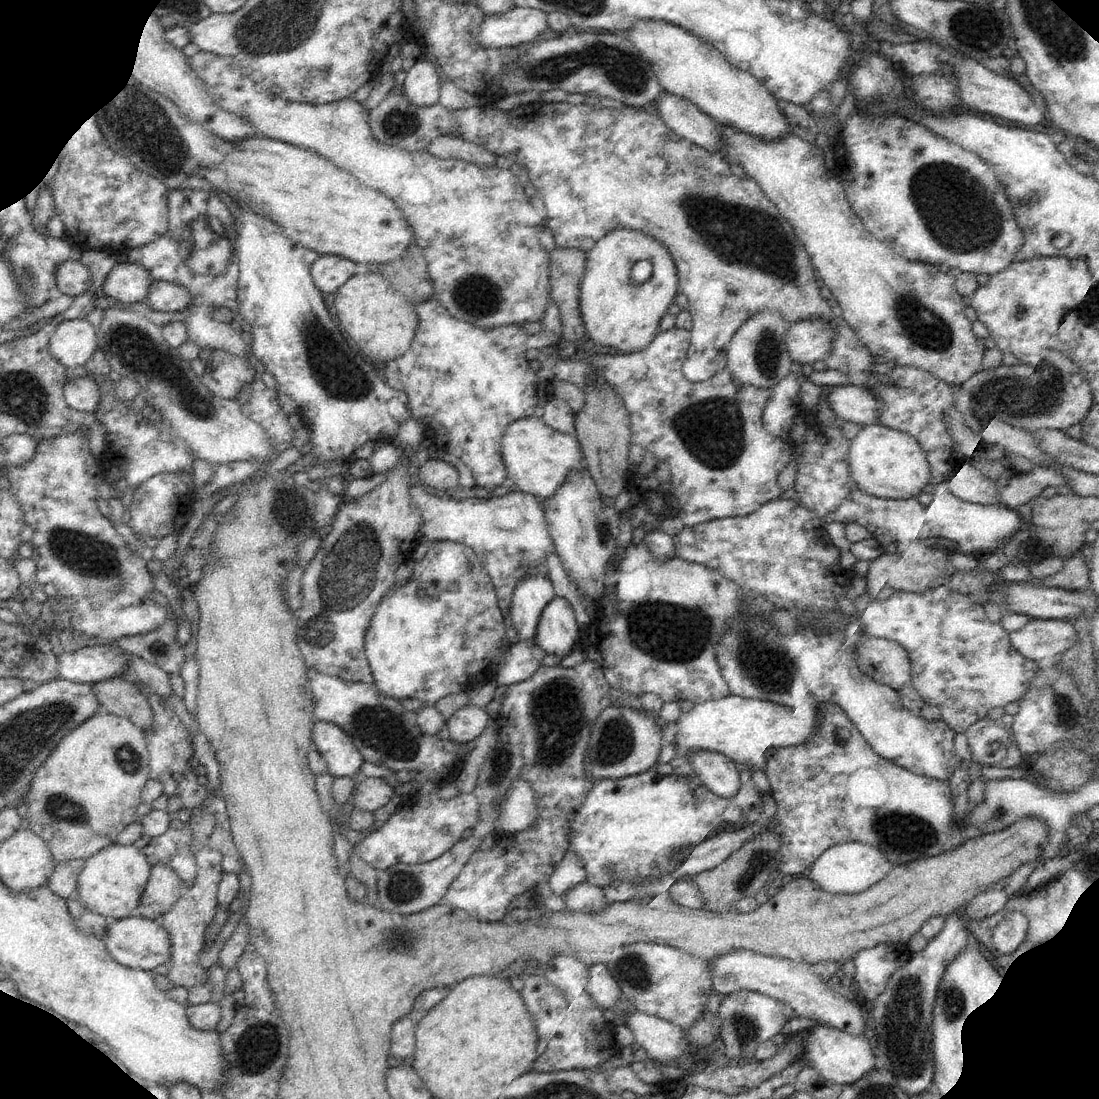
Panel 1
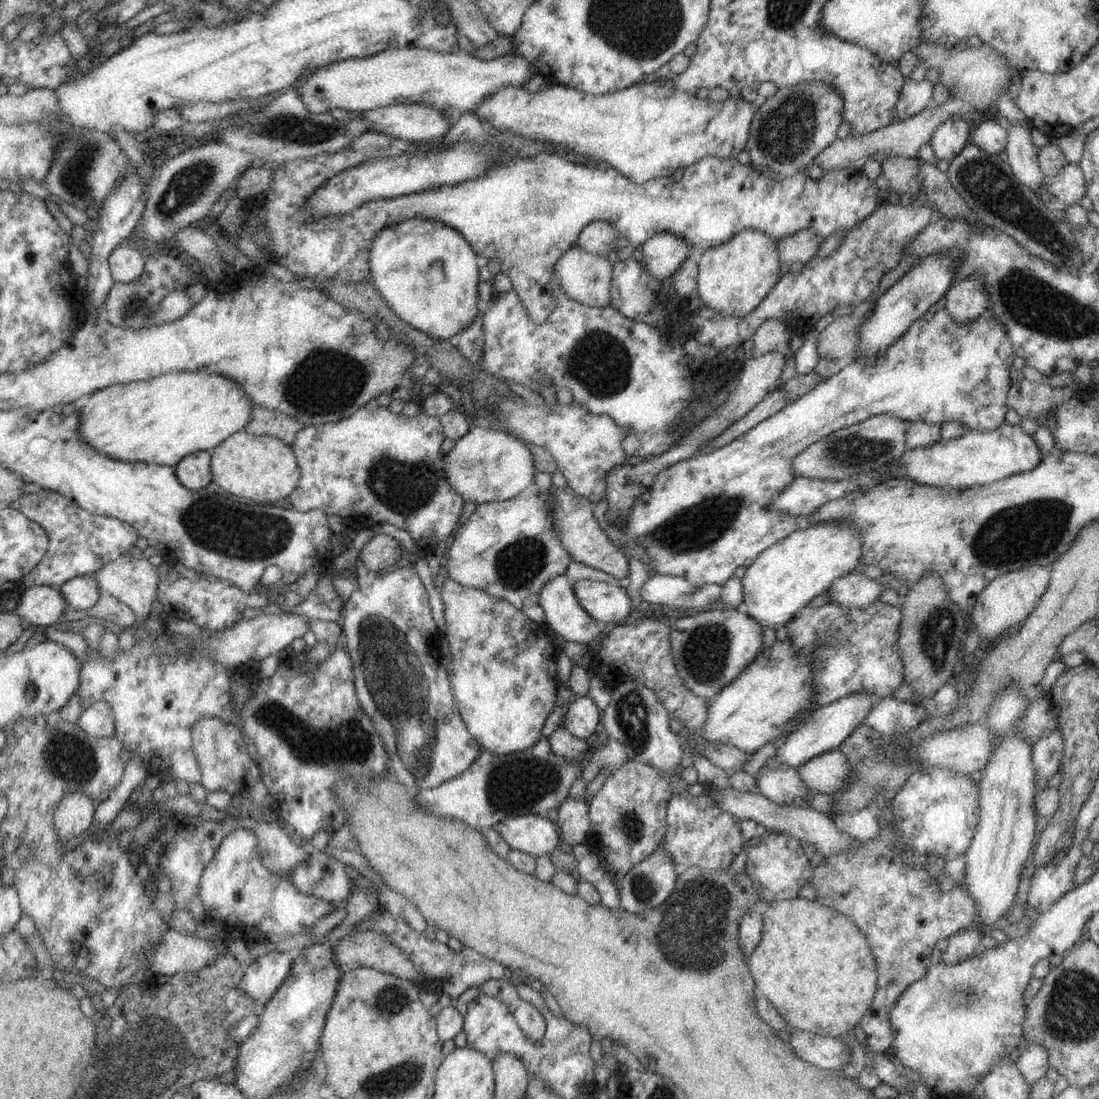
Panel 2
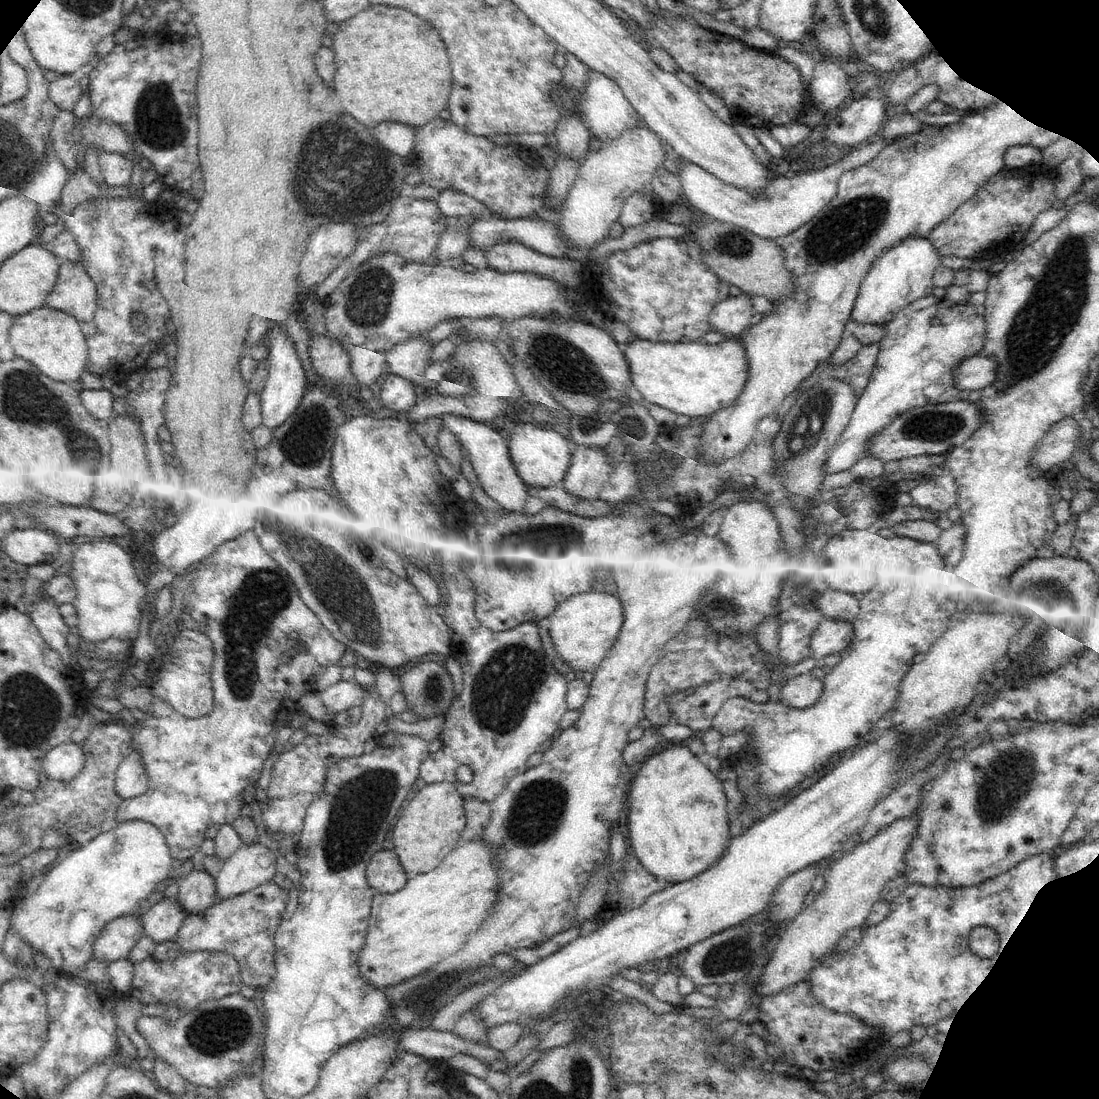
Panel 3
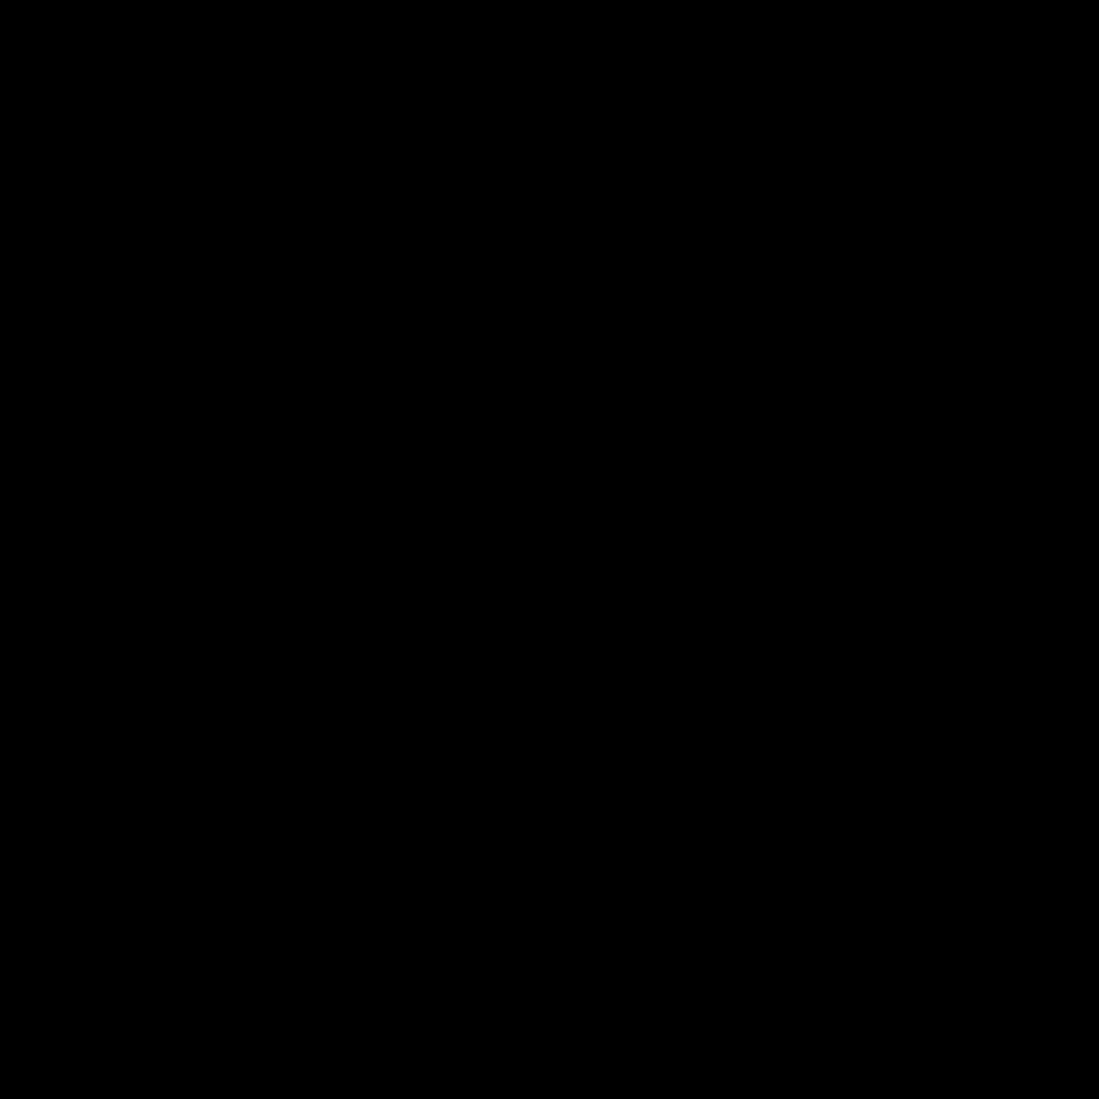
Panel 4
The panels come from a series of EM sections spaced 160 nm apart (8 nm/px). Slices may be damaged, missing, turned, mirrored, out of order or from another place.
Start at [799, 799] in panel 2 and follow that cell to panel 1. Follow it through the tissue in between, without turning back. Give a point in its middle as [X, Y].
[568, 872]

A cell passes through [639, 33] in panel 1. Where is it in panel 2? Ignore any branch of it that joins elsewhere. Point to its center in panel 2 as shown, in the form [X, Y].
[438, 79]

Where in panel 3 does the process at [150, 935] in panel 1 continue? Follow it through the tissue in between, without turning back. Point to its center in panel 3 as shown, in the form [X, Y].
[33, 271]

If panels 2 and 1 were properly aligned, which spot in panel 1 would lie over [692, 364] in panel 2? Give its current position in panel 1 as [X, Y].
[785, 496]

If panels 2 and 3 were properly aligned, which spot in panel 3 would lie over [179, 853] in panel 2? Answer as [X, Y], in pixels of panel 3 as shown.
[102, 660]

